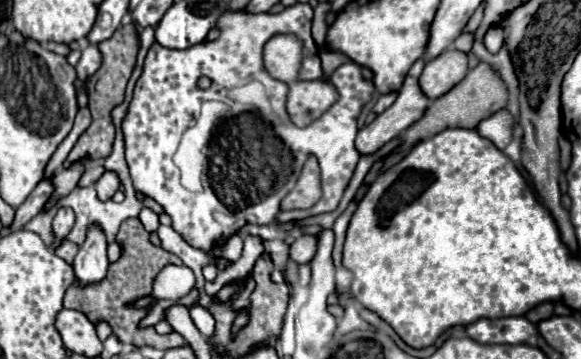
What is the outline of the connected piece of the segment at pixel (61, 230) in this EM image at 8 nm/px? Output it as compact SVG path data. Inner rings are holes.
M60 208L58 214L54 216L54 222L52 222L54 242L50 244L50 250L58 248L58 244L62 244L62 240L66 240L66 236L72 230L72 226L74 226L74 212L70 208Z

